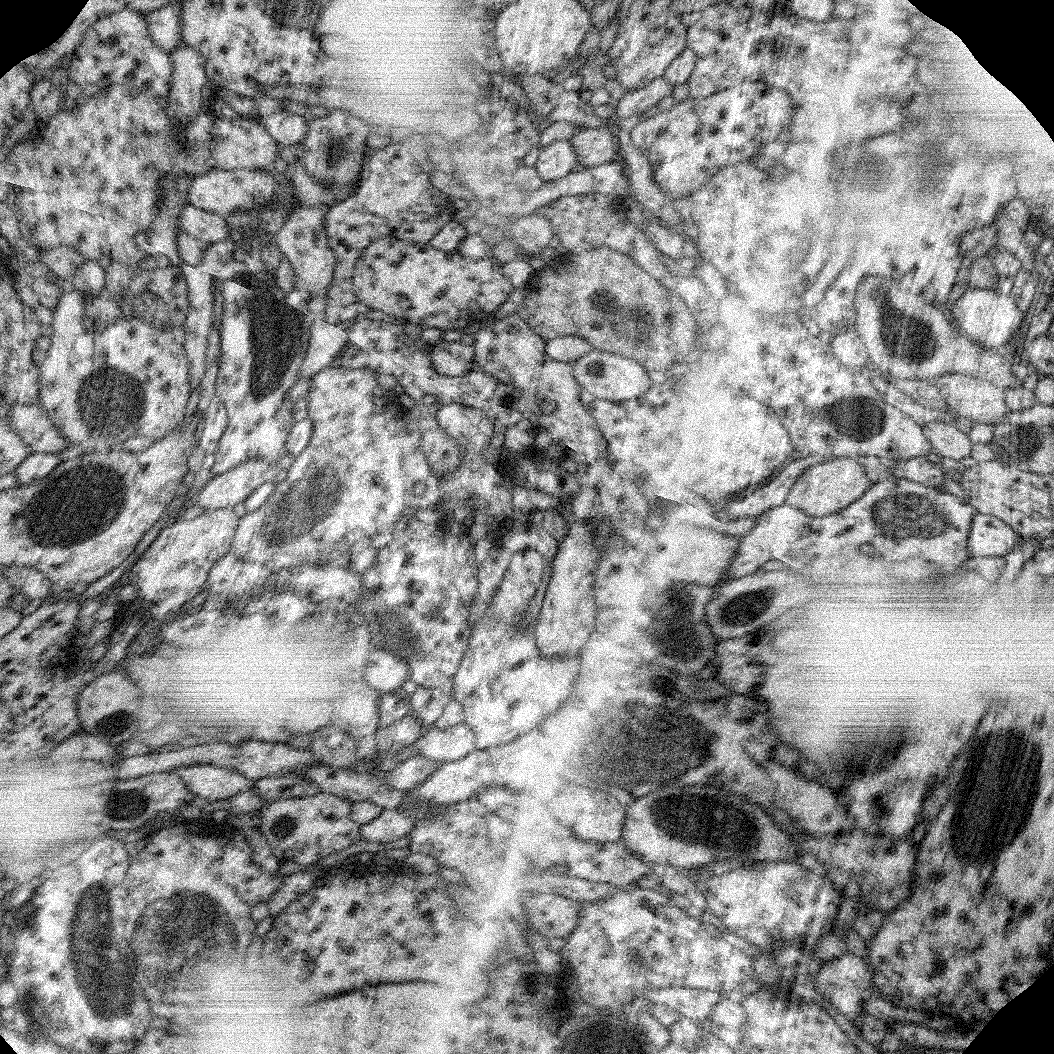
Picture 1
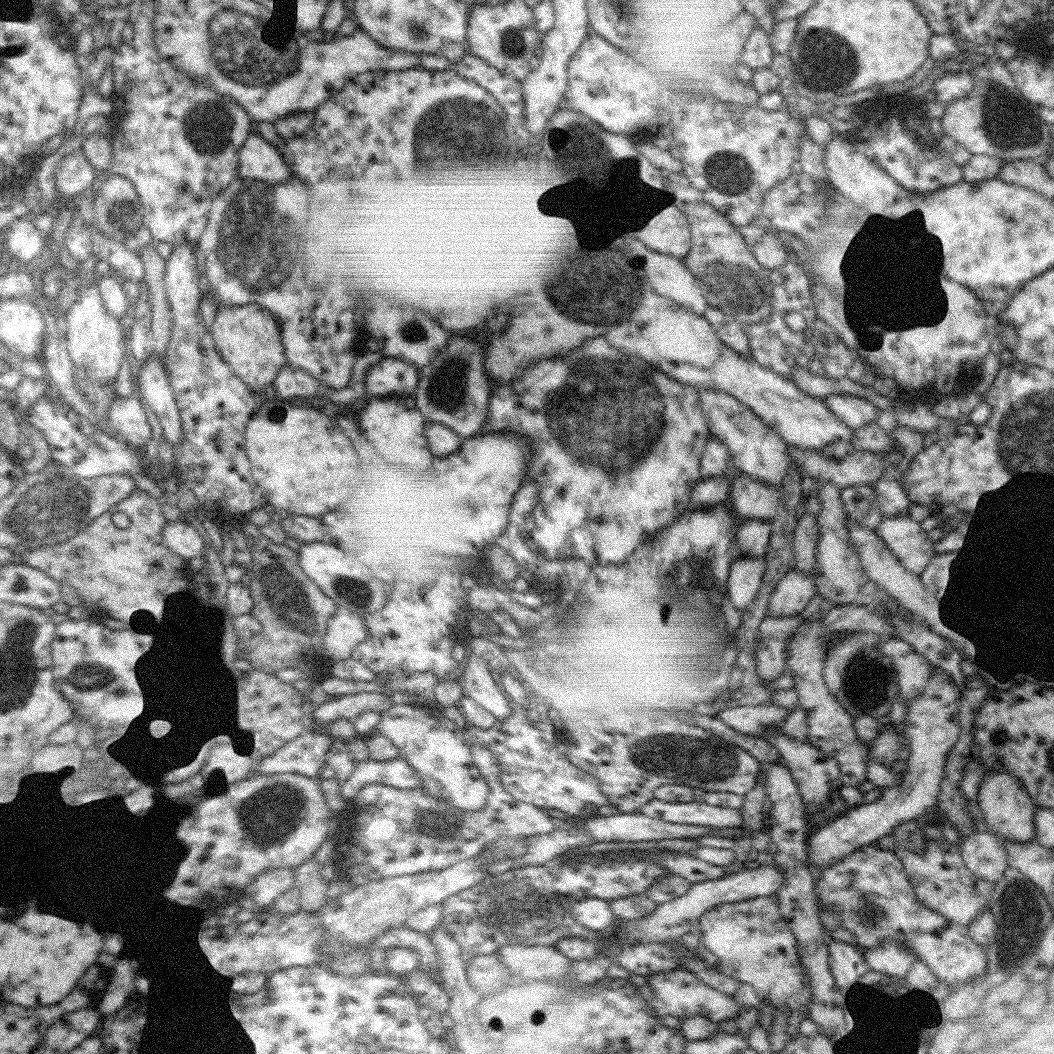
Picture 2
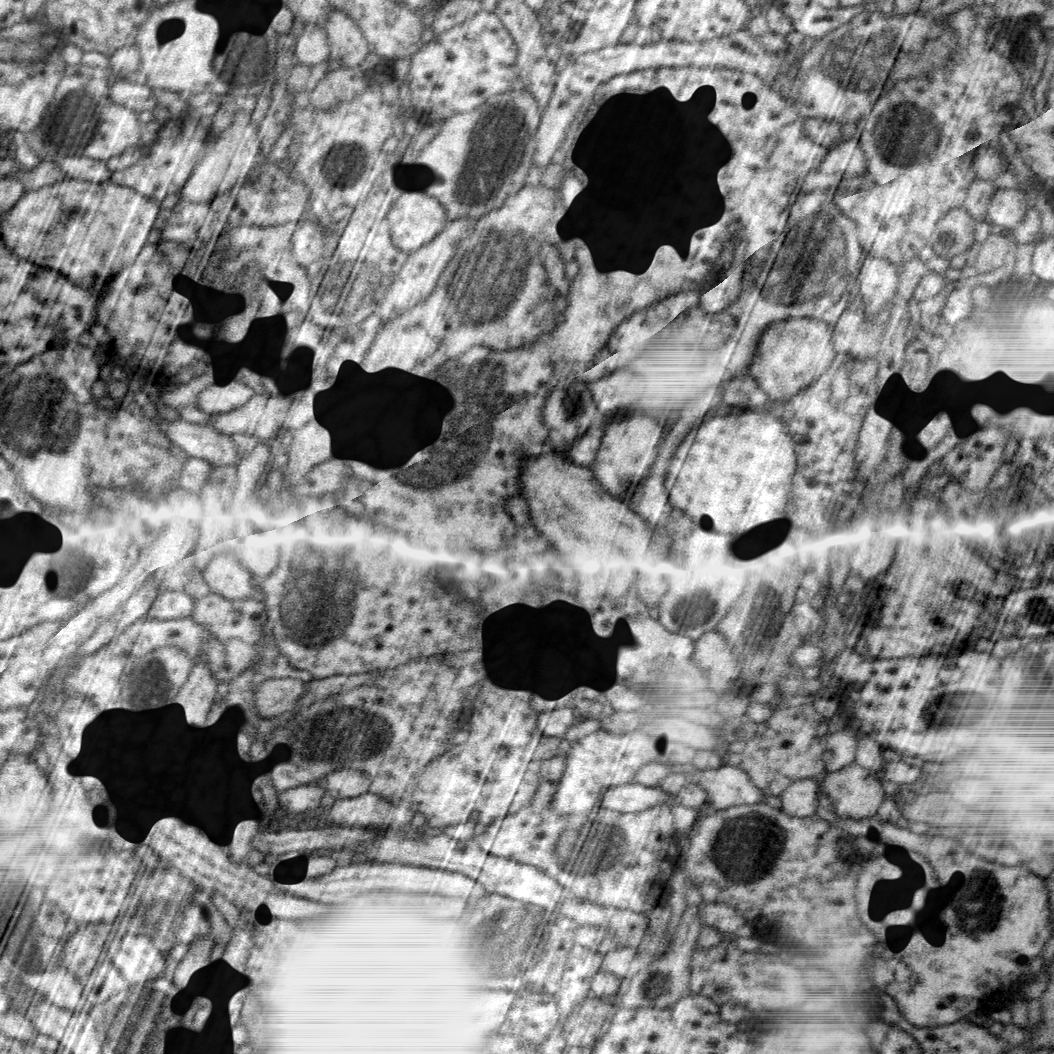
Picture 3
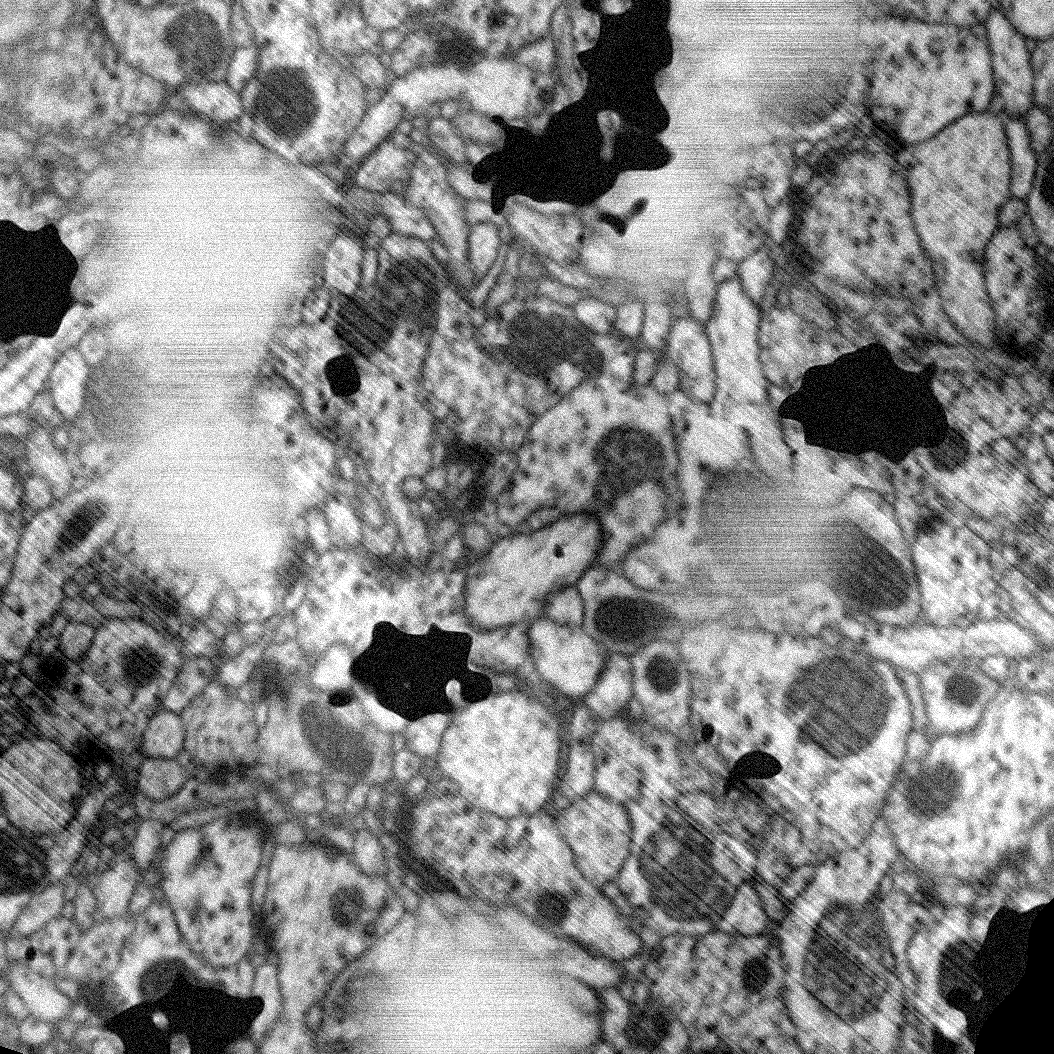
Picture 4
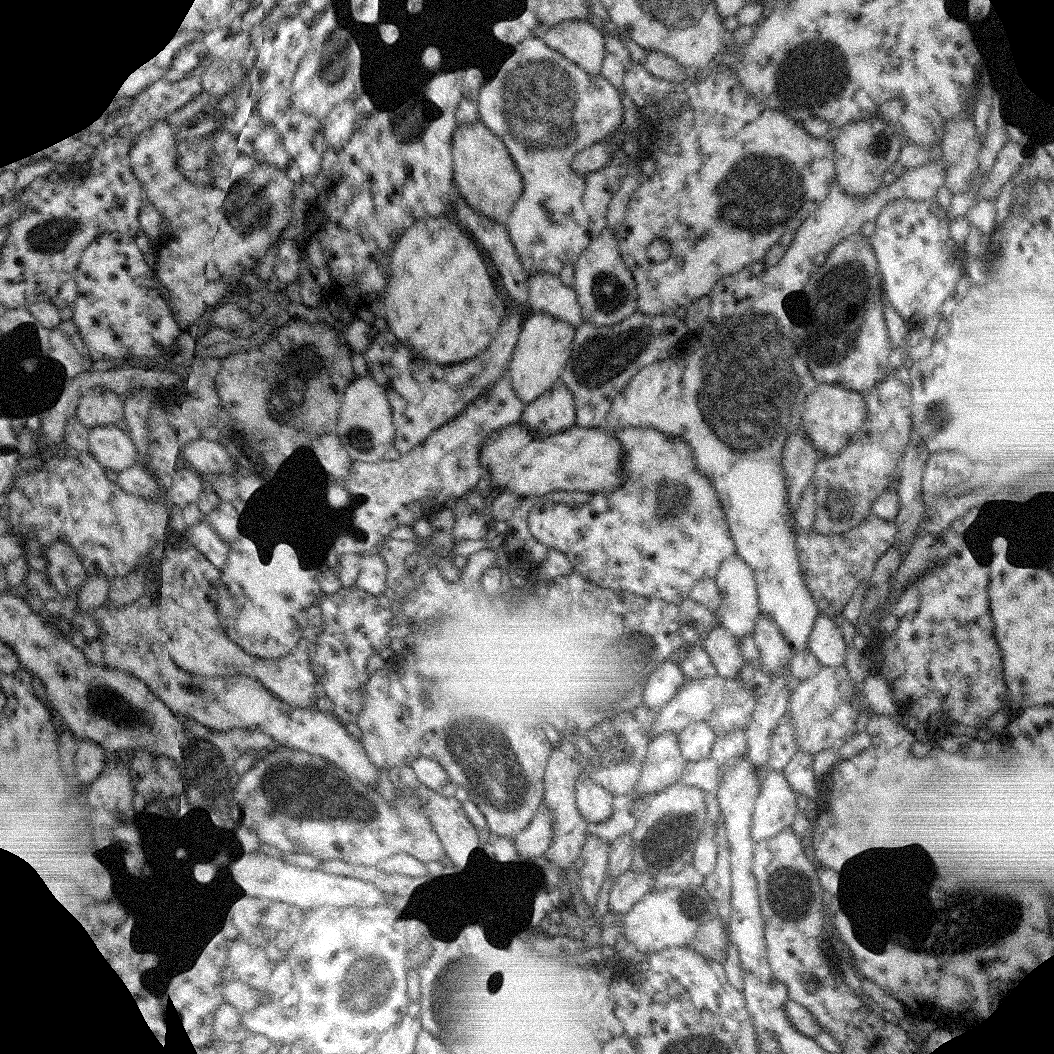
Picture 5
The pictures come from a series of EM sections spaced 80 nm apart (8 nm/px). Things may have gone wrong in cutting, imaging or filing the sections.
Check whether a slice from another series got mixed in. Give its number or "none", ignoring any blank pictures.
none

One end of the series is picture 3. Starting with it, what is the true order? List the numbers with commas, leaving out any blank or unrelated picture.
3, 2, 4, 5, 1

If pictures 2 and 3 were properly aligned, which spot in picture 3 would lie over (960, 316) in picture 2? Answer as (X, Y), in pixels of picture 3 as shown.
(121, 303)

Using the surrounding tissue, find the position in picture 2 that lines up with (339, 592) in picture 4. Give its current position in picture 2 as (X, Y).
(426, 660)

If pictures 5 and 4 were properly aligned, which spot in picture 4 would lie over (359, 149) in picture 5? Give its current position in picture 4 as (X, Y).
(485, 897)

